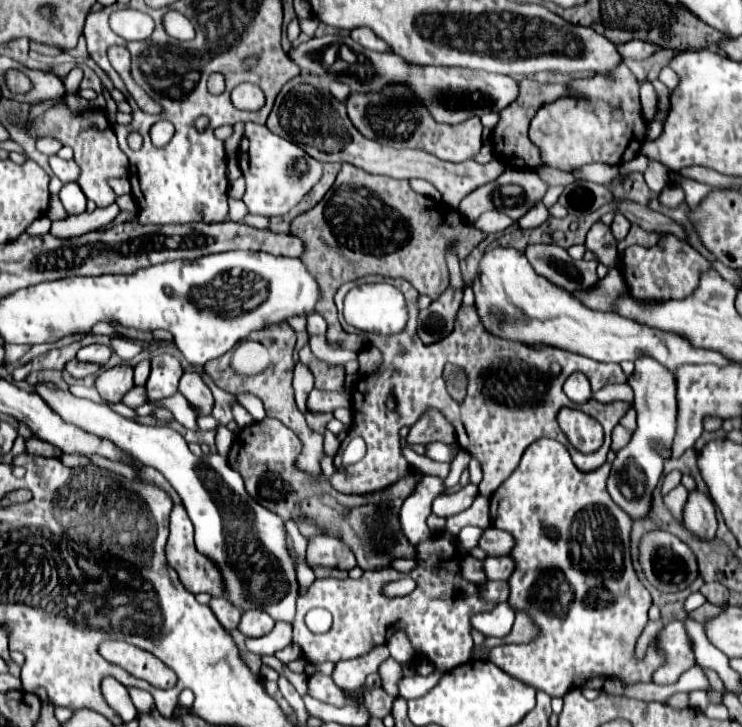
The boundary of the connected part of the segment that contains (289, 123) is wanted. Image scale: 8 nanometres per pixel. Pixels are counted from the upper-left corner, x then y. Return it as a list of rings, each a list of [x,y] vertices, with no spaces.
[[[299,74],[281,88],[275,106],[267,118],[267,128],[283,136],[285,140],[291,140],[293,144],[301,146],[309,156],[313,156],[319,162],[349,162],[357,168],[363,168],[369,174],[385,174],[391,178],[423,178],[441,192],[441,200],[453,210],[459,210],[459,202],[461,198],[465,198],[465,194],[469,194],[481,184],[493,182],[505,170],[505,164],[499,160],[491,160],[487,164],[465,160],[453,164],[439,160],[437,156],[427,154],[423,150],[393,150],[389,146],[381,146],[373,140],[367,140],[349,122],[345,104],[339,100],[335,102],[331,92],[323,90],[319,78],[311,74]]]

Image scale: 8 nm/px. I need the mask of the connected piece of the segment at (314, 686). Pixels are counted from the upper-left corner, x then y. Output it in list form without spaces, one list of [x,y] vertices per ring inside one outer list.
[[[319,672],[309,676],[309,694],[321,702],[345,706],[345,692],[333,684],[331,676],[323,676]]]

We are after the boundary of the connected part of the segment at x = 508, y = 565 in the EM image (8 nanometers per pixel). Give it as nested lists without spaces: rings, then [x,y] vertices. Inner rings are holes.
[[[487,556],[483,560],[483,570],[487,580],[507,580],[513,572],[513,560],[509,556]]]

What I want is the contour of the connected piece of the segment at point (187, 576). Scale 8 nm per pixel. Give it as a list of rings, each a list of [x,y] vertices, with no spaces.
[[[175,504],[173,512],[171,512],[171,532],[169,532],[169,540],[167,540],[167,562],[179,574],[181,584],[189,592],[193,592],[193,594],[207,592],[211,596],[223,596],[225,594],[225,584],[223,584],[223,578],[221,578],[221,570],[217,568],[217,564],[213,560],[209,560],[205,554],[201,554],[195,548],[193,524],[191,524],[183,504]]]

